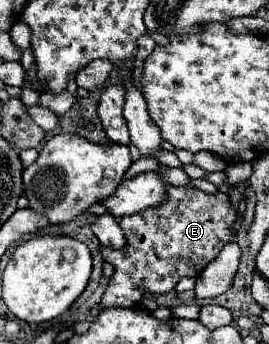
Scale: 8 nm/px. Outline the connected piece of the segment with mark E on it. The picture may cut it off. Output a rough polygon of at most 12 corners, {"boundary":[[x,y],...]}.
{"boundary":[[168,186],[120,218],[102,308],[196,278],[233,241],[226,194]]}

